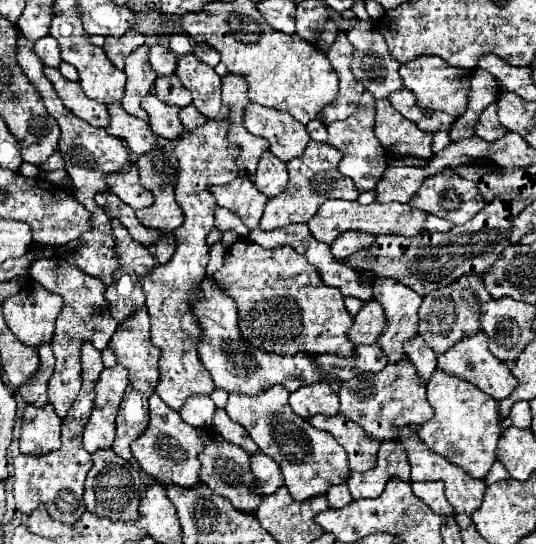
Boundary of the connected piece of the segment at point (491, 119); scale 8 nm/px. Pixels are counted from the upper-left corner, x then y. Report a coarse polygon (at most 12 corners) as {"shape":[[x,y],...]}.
{"shape":[[489,104],[475,134],[485,140],[499,140],[507,134],[497,120],[497,104]]}

